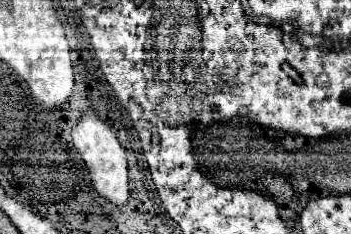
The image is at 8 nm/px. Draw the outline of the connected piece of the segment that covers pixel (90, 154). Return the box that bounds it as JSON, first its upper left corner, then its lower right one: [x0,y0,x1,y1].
[73,113,129,205]

